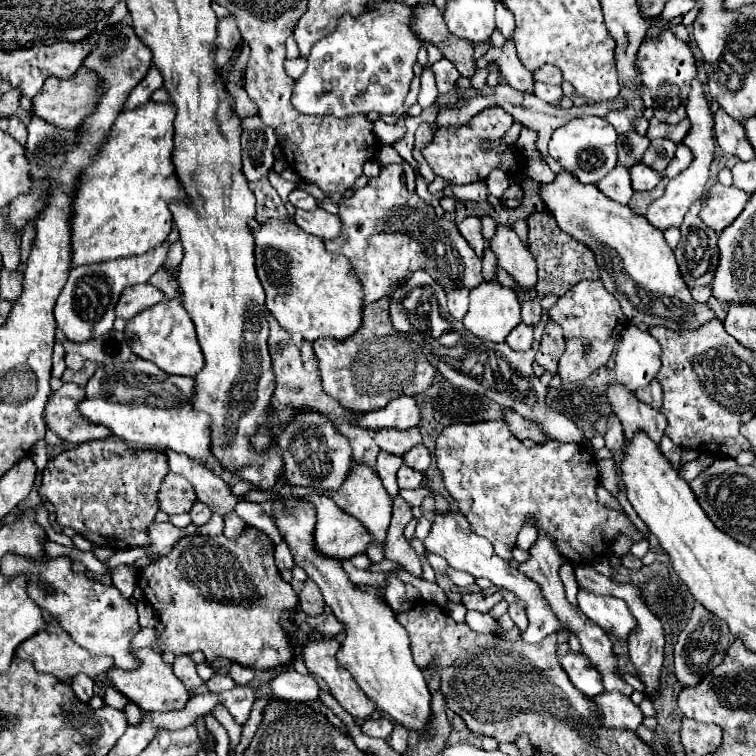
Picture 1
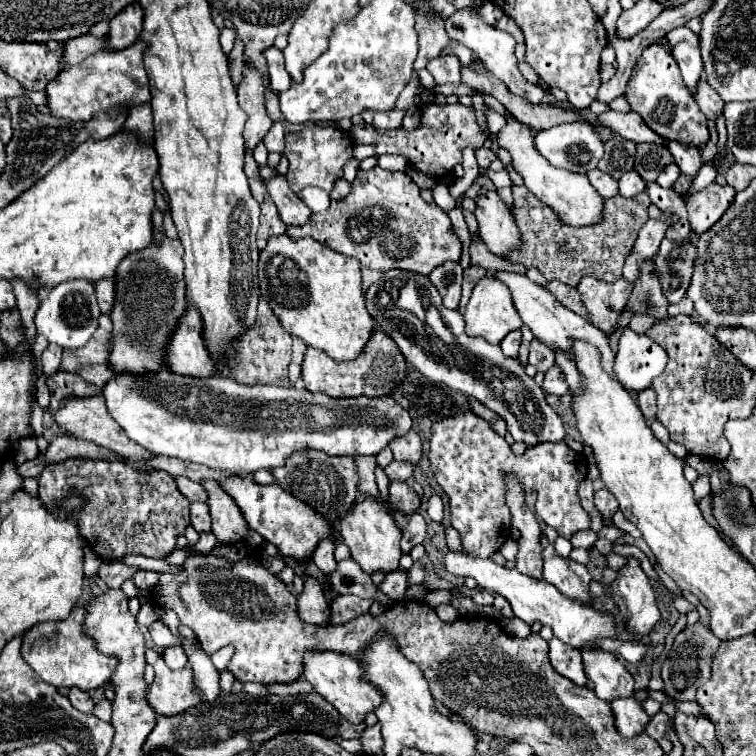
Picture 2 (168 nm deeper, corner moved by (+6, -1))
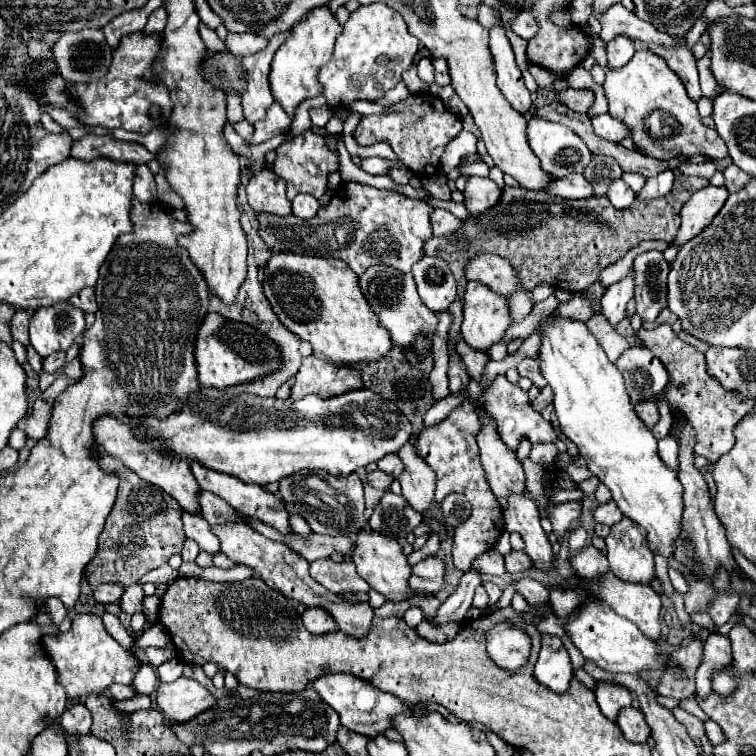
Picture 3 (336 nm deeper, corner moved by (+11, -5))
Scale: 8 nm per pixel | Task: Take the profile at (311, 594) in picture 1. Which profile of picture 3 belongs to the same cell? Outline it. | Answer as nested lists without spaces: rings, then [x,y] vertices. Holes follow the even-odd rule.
[[[313,606],[313,608],[307,608],[303,614],[301,614],[301,620],[305,624],[305,628],[311,632],[311,634],[327,634],[327,632],[333,632],[337,630],[337,622],[321,608]]]

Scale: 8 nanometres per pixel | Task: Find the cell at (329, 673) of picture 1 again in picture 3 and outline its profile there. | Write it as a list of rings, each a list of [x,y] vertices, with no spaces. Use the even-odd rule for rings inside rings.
[[[325,674],[313,682],[313,688],[339,714],[341,724],[345,728],[365,734],[369,738],[391,728],[391,720],[395,714],[409,712],[409,708],[393,694],[381,692],[381,690],[369,686],[369,682],[361,682],[361,678],[353,678],[351,674]]]

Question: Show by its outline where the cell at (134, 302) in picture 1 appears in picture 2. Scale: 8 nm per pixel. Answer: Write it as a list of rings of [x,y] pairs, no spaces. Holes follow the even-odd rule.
[[[104,278],[104,280],[94,282],[94,292],[96,292],[96,300],[98,300],[98,306],[100,306],[102,314],[108,314],[110,306],[112,306],[112,300],[114,300],[114,280]]]

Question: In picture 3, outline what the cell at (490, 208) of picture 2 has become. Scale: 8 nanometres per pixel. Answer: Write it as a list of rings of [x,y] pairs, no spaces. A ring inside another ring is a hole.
[[[471,176],[463,194],[465,194],[465,208],[471,214],[481,214],[489,210],[489,206],[497,204],[497,198],[501,198],[501,188],[489,178]]]

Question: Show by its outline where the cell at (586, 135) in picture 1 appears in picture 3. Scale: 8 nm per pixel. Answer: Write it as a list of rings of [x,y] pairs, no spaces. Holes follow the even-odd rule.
[[[531,118],[527,126],[529,146],[541,160],[541,168],[553,178],[583,172],[591,160],[585,142],[569,128],[541,118]]]

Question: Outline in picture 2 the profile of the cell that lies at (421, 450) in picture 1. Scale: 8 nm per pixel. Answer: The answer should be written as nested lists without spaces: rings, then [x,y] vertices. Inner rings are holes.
[[[394,460],[390,466],[386,466],[384,468],[384,474],[388,476],[388,480],[392,482],[392,480],[408,480],[408,478],[412,478],[412,466],[408,464],[408,462],[398,462],[398,460]]]

